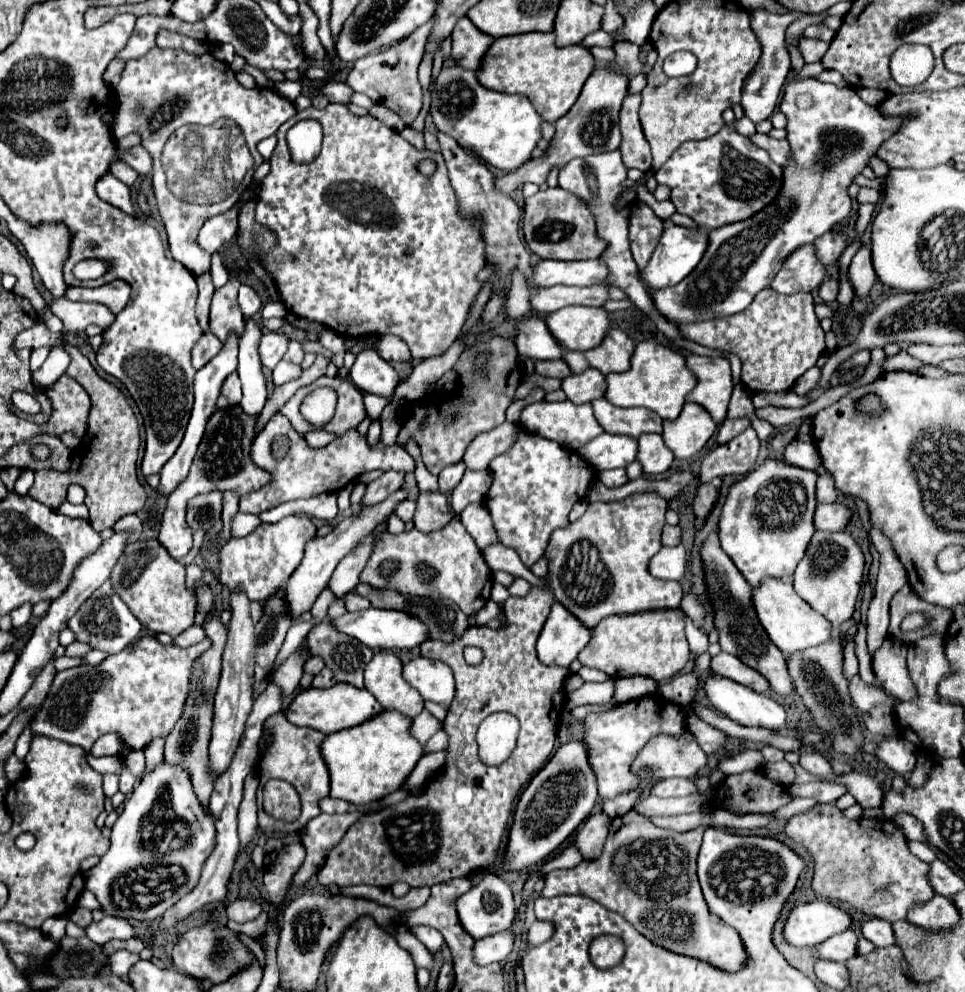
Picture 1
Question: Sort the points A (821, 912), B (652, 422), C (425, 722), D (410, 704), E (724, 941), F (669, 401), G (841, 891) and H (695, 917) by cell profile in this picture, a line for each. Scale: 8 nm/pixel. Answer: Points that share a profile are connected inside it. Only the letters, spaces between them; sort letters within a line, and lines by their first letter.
A
B
C
D
E H
F
G

